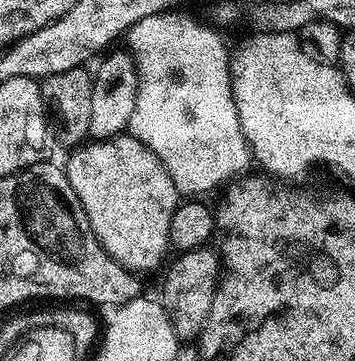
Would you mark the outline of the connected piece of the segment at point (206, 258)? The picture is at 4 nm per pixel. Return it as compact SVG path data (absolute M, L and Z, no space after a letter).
M206 244L194 250L178 253L178 258L173 263L168 263L169 275L161 286L159 301L169 314L169 319L173 321L178 339L196 339L207 324L207 316L211 312L211 304L215 300L219 279L223 274L221 255L211 247L212 245Z

